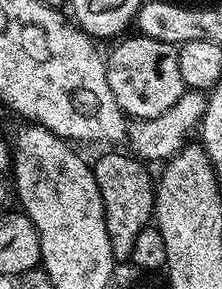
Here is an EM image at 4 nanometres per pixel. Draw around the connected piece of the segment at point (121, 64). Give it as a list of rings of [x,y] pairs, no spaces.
[[[139,35],[125,36],[113,45],[116,46],[112,54],[109,52],[106,57],[106,79],[125,117],[141,121],[154,119],[154,115],[162,115],[162,111],[170,111],[186,91],[182,70],[178,68],[177,46]]]

